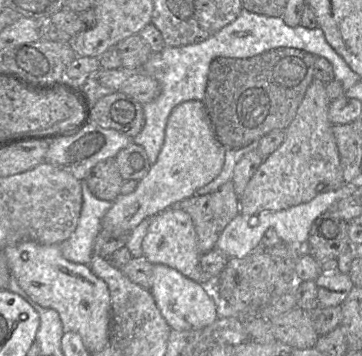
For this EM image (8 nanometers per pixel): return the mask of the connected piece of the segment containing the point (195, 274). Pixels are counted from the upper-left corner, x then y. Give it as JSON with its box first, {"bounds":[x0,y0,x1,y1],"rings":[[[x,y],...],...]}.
{"bounds":[142,207,212,288],"rings":[[[171,207],[151,218],[142,241],[143,256],[152,264],[162,264],[176,269],[185,277],[209,288],[212,283],[200,266],[196,231],[190,215],[178,207]]]}

